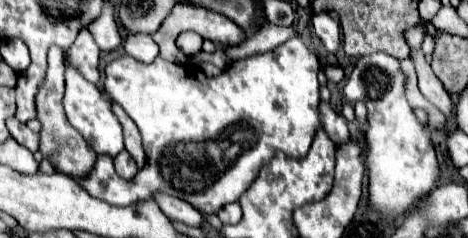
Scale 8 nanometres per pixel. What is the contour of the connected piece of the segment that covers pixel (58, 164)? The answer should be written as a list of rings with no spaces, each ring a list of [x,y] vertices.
[[[53,46],[49,50],[49,58],[47,58],[47,74],[43,78],[43,82],[39,84],[37,96],[35,96],[35,110],[37,110],[37,120],[41,122],[41,132],[39,132],[39,152],[49,158],[49,162],[53,164],[53,168],[65,176],[71,178],[87,178],[87,174],[91,174],[91,166],[95,166],[95,152],[87,146],[87,142],[77,134],[77,130],[67,122],[65,110],[63,110],[63,90],[65,90],[65,66],[63,66],[63,50]]]

